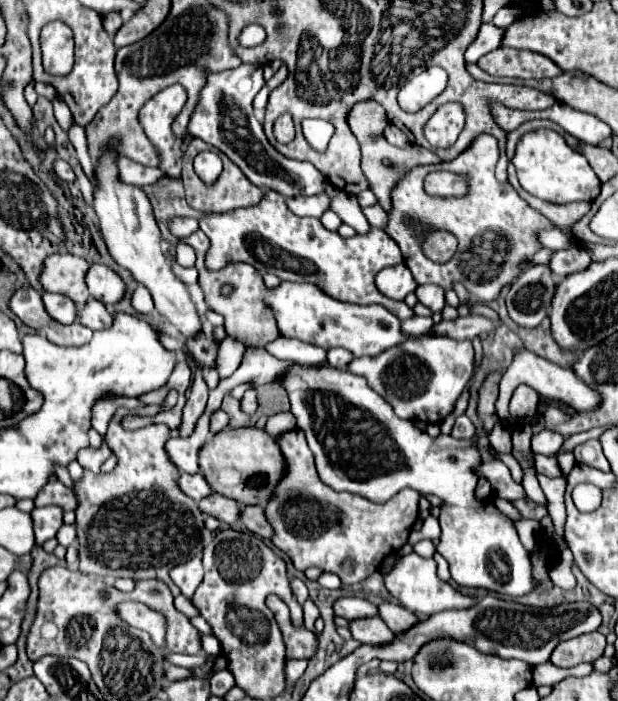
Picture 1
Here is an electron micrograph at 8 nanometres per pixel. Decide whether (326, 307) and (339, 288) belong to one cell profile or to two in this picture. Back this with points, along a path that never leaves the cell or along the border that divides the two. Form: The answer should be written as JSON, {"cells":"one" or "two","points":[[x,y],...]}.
{"cells":"two","points":[[282,281],[300,280],[312,282],[331,298],[336,298],[341,300],[341,302],[350,302],[358,305],[382,304],[402,321]]}

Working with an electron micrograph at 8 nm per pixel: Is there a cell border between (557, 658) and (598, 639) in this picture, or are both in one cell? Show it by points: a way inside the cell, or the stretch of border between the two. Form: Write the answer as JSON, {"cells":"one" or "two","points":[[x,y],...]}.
{"cells":"one","points":[[568,659]]}

